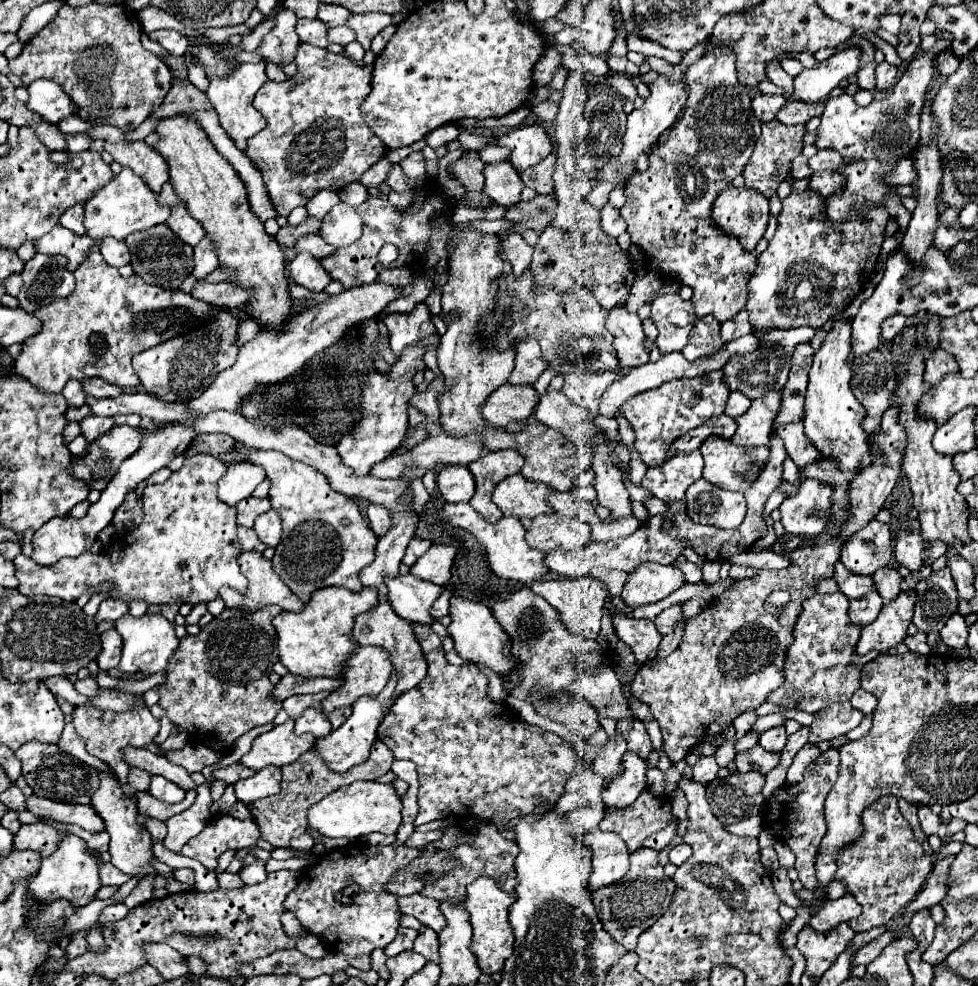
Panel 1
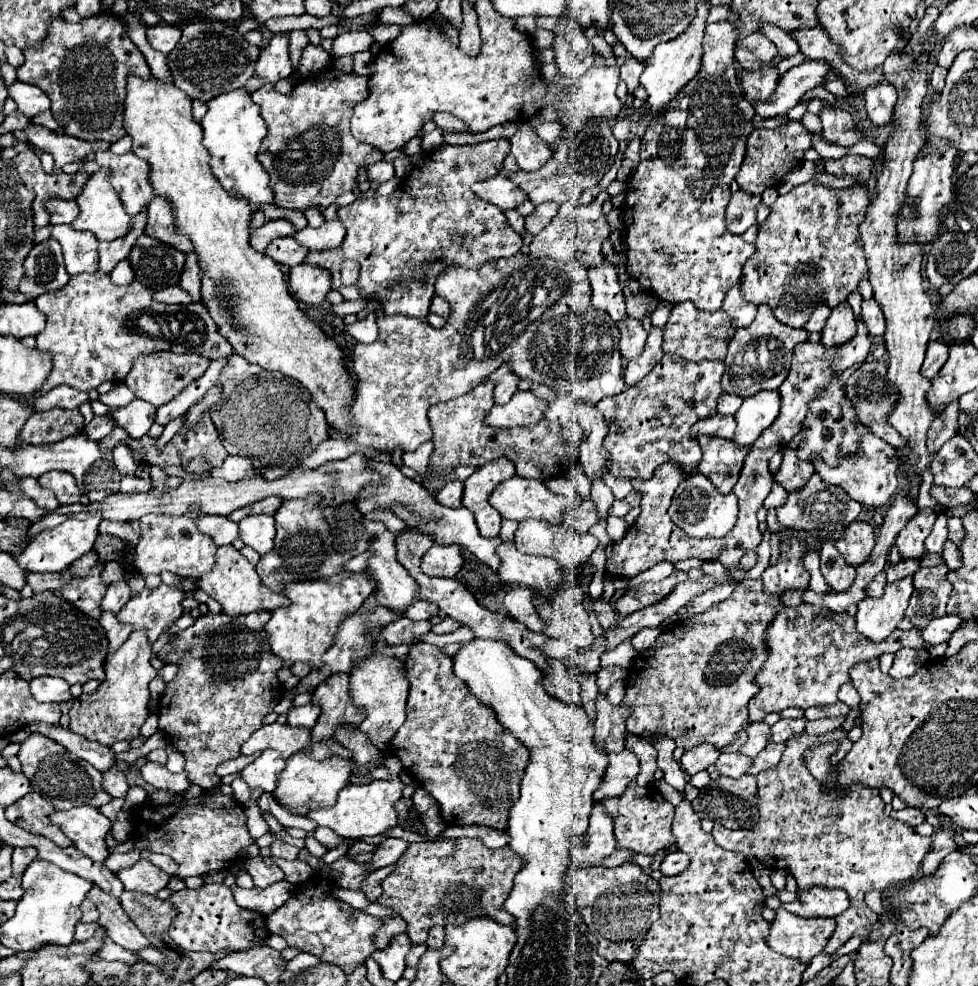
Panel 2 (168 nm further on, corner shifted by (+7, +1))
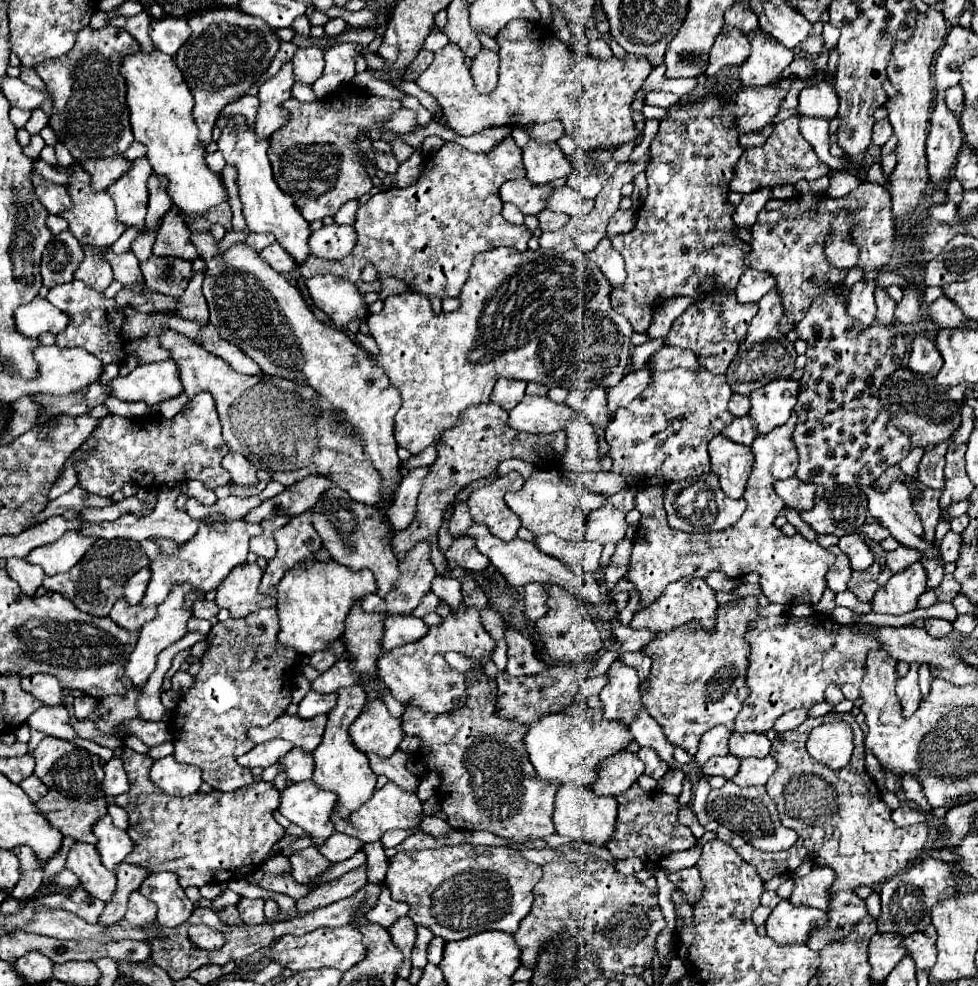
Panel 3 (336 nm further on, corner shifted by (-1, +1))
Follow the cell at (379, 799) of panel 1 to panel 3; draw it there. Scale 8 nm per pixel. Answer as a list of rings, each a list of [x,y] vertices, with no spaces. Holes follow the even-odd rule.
[[[386,783],[382,789],[374,791],[372,799],[366,801],[362,807],[358,807],[354,813],[350,813],[350,821],[342,821],[338,815],[332,813],[332,823],[338,833],[346,833],[350,837],[358,837],[364,843],[380,841],[382,835],[390,829],[412,829],[420,825],[420,813],[422,813],[422,801],[406,791],[400,791],[394,783]]]

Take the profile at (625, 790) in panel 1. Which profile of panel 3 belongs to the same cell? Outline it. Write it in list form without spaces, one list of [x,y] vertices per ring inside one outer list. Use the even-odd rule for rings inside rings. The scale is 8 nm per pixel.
[[[618,751],[618,755],[612,755],[610,759],[602,759],[602,763],[598,763],[598,777],[592,791],[598,795],[616,797],[632,783],[636,783],[642,773],[644,763],[638,759],[638,755],[630,751]]]

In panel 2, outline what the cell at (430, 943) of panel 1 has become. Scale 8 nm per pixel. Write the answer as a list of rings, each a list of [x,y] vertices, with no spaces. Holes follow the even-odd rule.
[[[448,839],[410,843],[398,859],[398,867],[382,881],[378,903],[392,907],[406,923],[408,937],[414,945],[424,945],[430,927],[444,925],[460,911],[462,919],[490,915],[492,919],[512,925],[514,917],[504,909],[504,901],[512,891],[514,875],[520,859],[510,847],[490,849],[480,839]]]

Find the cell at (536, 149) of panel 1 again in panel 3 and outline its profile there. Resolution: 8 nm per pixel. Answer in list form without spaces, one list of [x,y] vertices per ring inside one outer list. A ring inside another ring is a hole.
[[[530,141],[522,151],[522,155],[524,155],[526,177],[536,185],[568,177],[572,171],[570,161],[556,143],[540,145],[536,141]]]

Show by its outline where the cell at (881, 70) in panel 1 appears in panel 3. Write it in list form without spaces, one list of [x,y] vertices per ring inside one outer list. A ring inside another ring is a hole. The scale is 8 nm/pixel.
[[[888,119],[876,121],[874,133],[872,133],[872,143],[878,145],[878,147],[882,147],[882,145],[890,139],[890,135],[892,135],[892,125],[890,125],[890,121],[888,121]]]

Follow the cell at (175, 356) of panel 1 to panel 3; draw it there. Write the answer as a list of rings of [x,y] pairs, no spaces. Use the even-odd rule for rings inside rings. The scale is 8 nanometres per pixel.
[[[172,359],[150,365],[138,365],[130,375],[118,375],[108,385],[112,395],[122,401],[144,401],[150,405],[162,403],[164,399],[182,393],[178,367]]]

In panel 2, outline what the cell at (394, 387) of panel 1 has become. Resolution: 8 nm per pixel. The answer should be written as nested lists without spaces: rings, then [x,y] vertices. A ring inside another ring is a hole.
[[[518,253],[518,255],[512,255],[508,259],[494,259],[494,261],[486,261],[482,267],[478,269],[466,269],[466,267],[454,267],[450,265],[446,271],[440,274],[435,282],[435,294],[446,299],[452,307],[452,313],[450,313],[450,319],[446,321],[446,325],[442,329],[434,329],[430,323],[426,321],[418,321],[418,319],[410,319],[410,317],[404,317],[404,315],[394,315],[394,317],[378,317],[378,339],[370,345],[356,345],[354,349],[354,373],[358,377],[356,381],[356,397],[354,397],[354,405],[352,405],[352,427],[356,433],[348,435],[350,441],[358,443],[358,445],[364,445],[368,449],[376,449],[376,451],[386,451],[386,453],[392,453],[394,449],[402,449],[404,453],[406,451],[414,451],[418,449],[424,441],[430,439],[430,423],[428,423],[428,407],[434,405],[434,403],[440,403],[440,401],[448,401],[448,399],[454,399],[454,397],[460,397],[464,393],[468,393],[472,387],[476,387],[478,383],[482,383],[494,369],[498,369],[504,361],[508,361],[512,365],[512,371],[518,375],[518,377],[524,377],[524,379],[530,379],[534,383],[544,383],[548,387],[560,387],[560,383],[570,383],[576,387],[576,397],[580,399],[586,399],[590,405],[596,405],[600,399],[608,397],[608,395],[618,395],[626,389],[624,385],[624,379],[622,379],[622,355],[618,351],[618,341],[620,341],[620,331],[616,327],[614,321],[610,321],[610,317],[600,311],[600,309],[594,309],[592,303],[590,303],[590,279],[588,279],[588,269],[582,267],[578,261],[570,261],[570,263],[560,263],[560,261],[552,261],[552,259],[534,259],[530,255],[524,255],[524,253]],[[476,331],[476,341],[484,341],[484,351],[482,351],[482,357],[478,359],[474,355],[474,347],[472,347],[472,333]],[[568,353],[578,353],[578,363],[568,363]]]

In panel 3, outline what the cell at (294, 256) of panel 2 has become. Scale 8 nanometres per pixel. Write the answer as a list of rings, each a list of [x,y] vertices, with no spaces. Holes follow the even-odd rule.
[[[272,243],[270,247],[266,247],[262,253],[258,253],[274,271],[278,273],[288,273],[296,267],[294,261],[290,261],[290,255],[286,251],[282,251],[282,247],[278,247],[278,243]]]

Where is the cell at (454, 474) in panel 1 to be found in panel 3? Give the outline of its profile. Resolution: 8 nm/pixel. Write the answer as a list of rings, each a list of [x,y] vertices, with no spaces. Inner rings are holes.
[[[456,503],[454,505],[454,515],[452,515],[450,525],[448,525],[450,535],[452,537],[460,537],[464,531],[468,531],[470,525],[472,525],[472,517],[470,517],[468,505],[466,503]]]

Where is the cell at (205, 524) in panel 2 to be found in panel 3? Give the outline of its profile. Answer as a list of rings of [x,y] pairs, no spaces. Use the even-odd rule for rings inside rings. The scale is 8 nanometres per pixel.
[[[181,486],[178,489],[172,487],[164,487],[158,493],[158,503],[154,507],[154,511],[146,517],[136,517],[136,515],[122,515],[122,519],[116,519],[112,523],[82,523],[80,531],[82,535],[90,535],[90,537],[100,537],[100,539],[114,539],[114,537],[124,537],[124,539],[136,539],[136,541],[144,541],[144,539],[154,539],[154,537],[170,537],[178,543],[186,543],[190,541],[196,531],[199,529],[200,521],[192,519],[188,513],[176,509],[175,501],[181,493]]]

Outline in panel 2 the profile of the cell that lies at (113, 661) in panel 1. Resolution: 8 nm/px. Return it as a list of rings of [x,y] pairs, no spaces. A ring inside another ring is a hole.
[[[102,613],[100,617],[100,625],[106,631],[106,639],[108,639],[108,655],[112,655],[112,651],[118,651],[120,645],[128,639],[128,635],[132,633],[130,625],[124,625],[116,619],[116,615],[112,613]]]

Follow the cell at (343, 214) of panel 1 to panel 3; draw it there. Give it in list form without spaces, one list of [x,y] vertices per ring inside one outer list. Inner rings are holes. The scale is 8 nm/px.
[[[324,225],[310,235],[310,249],[322,259],[344,259],[356,245],[356,229],[352,225]]]

